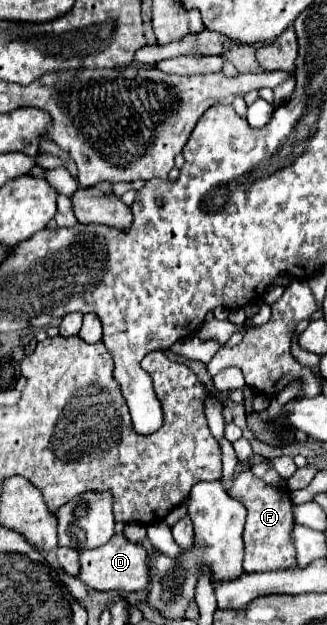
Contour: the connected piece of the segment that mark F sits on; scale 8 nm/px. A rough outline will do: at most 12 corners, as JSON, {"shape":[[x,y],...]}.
{"shape":[[246,470],[228,490],[248,510],[244,571],[296,566],[290,496]]}

